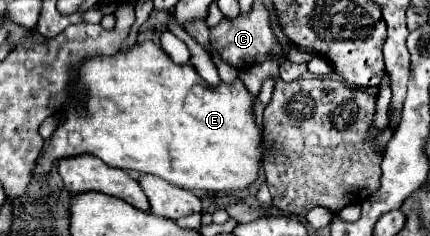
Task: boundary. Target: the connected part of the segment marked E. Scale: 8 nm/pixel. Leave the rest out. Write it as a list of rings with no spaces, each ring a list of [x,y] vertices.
[[[144,41],[126,53],[116,53],[116,57],[84,61],[84,69],[78,73],[78,87],[82,89],[82,95],[78,97],[86,99],[86,105],[68,105],[62,111],[64,119],[44,151],[52,161],[56,157],[92,153],[108,167],[152,173],[190,191],[242,191],[258,179],[266,143],[254,117],[254,95],[246,89],[242,79],[234,79],[232,83],[222,81],[212,87],[198,77],[192,65],[176,65],[168,61],[168,55],[160,47],[152,41]]]

